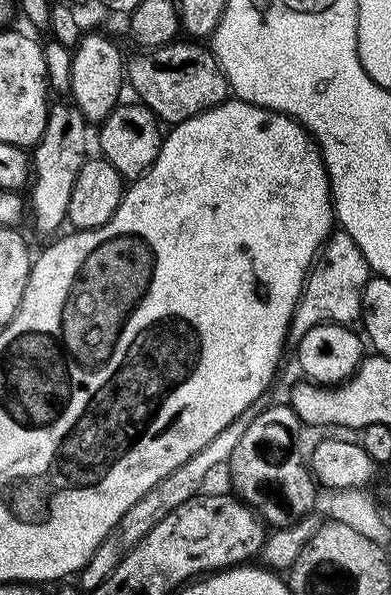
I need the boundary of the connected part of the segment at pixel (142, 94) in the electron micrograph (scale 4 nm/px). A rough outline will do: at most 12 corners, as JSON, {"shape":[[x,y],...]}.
{"shape":[[178,39],[129,58],[128,85],[173,127],[221,105],[218,58]]}

